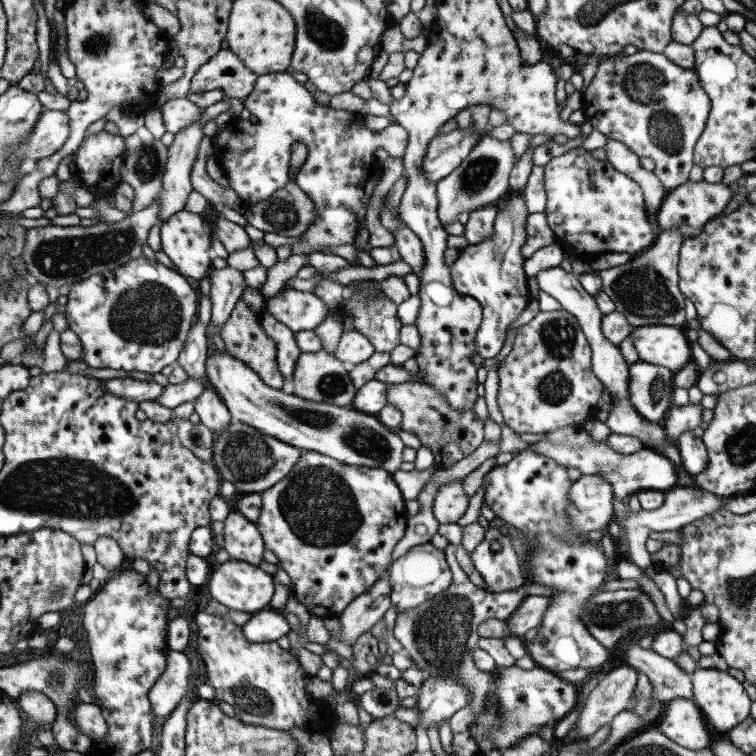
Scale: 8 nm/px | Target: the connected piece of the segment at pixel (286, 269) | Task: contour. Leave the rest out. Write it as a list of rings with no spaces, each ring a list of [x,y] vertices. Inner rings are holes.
[[[292,253],[284,261],[276,260],[275,264],[266,268],[266,281],[262,284],[260,294],[265,297],[272,297],[280,292],[285,280],[294,277],[297,270],[305,266],[305,254]]]

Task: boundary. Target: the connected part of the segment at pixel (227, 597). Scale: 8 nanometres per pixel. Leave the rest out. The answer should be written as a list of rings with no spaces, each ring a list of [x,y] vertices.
[[[230,559],[212,567],[211,577],[206,583],[210,598],[227,606],[228,609],[247,613],[256,613],[266,609],[265,606],[269,604],[275,590],[272,575],[259,569],[258,566]]]

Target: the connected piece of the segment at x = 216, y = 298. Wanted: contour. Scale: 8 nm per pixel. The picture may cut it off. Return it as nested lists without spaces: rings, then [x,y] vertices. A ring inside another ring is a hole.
[[[226,265],[221,269],[211,268],[208,273],[208,278],[210,281],[210,291],[209,291],[209,301],[211,301],[211,312],[209,316],[209,323],[212,322],[211,331],[218,331],[220,334],[221,325],[223,321],[229,317],[229,313],[237,300],[240,299],[241,292],[244,289],[243,284],[243,273],[235,268]]]

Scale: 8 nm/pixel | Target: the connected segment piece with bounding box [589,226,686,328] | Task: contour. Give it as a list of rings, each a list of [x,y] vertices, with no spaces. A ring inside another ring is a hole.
[[[671,226],[658,232],[654,241],[637,256],[633,256],[625,264],[619,264],[604,270],[589,269],[601,278],[601,292],[609,296],[614,310],[623,314],[632,328],[649,325],[683,326],[685,312],[683,295],[678,289],[676,266],[678,250],[683,242],[681,232]]]

